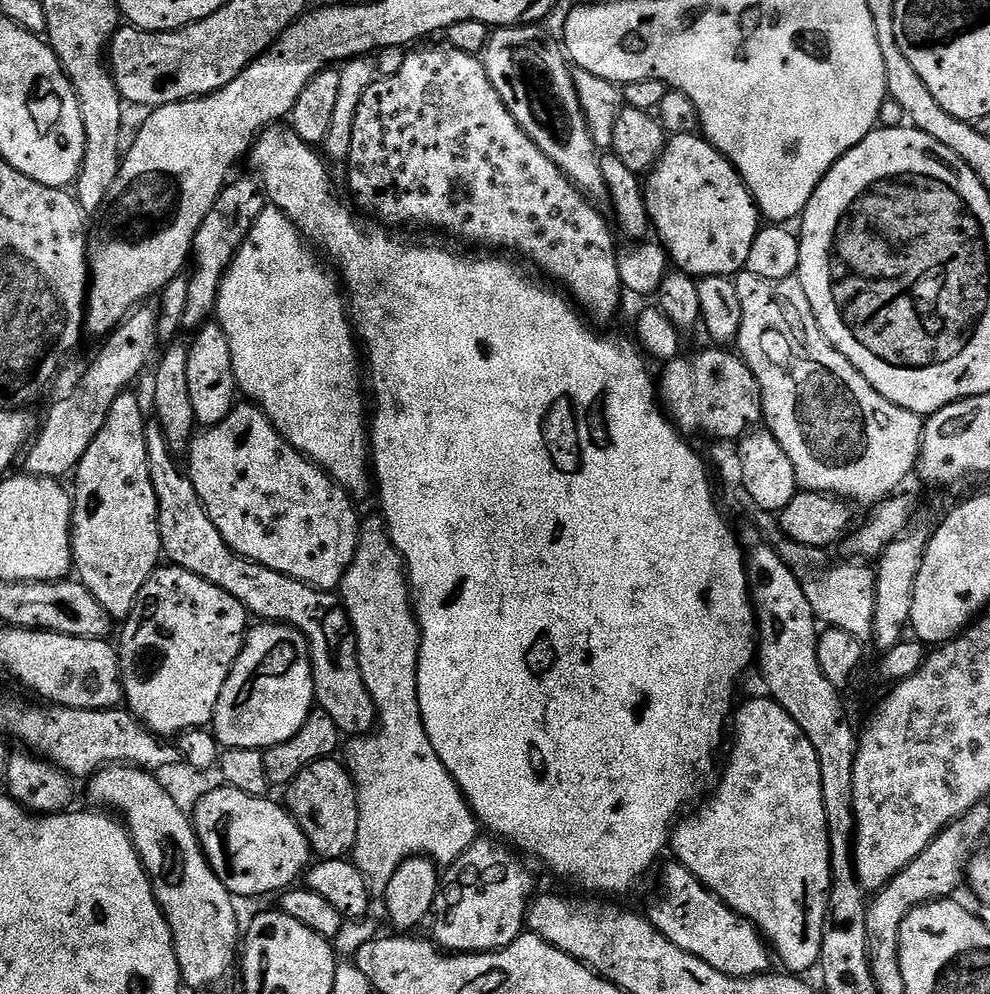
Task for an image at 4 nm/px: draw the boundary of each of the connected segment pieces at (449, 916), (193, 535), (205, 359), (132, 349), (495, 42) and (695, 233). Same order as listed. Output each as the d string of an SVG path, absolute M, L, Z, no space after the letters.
M477 838L453 864L447 865L442 876L443 887L436 896L430 936L449 954L497 952L499 948L510 946L510 942L517 940L526 928L525 913L534 896L532 876L523 864L525 861L515 851L510 850L507 843L496 838L487 839Z
M152 422L145 427L146 458L150 466L150 482L158 498L158 530L163 555L173 565L206 578L218 590L226 590L253 617L264 622L283 622L297 628L308 640L308 657L312 659L312 681L316 691L315 703L319 711L334 718L334 726L345 737L359 738L373 731L377 723L376 707L372 705L370 690L362 682L362 670L358 666L356 632L348 621L344 602L335 591L321 592L308 584L290 578L281 572L270 570L252 560L236 555L232 547L218 534L218 526L210 522L202 502L183 467L176 465L177 457L166 442L160 425Z
M209 322L204 324L201 328L195 329L193 340L190 340L188 344L188 361L186 362L186 382L190 385L190 402L194 406L194 418L197 425L204 428L213 428L218 422L222 422L228 415L231 414L234 405L238 400L238 389L236 387L236 379L234 378L234 362L230 358L230 342L226 342L226 334L222 330L222 326L219 322Z
M141 306L136 311L128 313L121 320L118 327L113 332L108 333L106 339L101 343L105 344L101 346L100 354L97 356L96 361L85 370L84 377L80 380L80 385L65 400L58 401L49 410L48 417L42 420L26 452L26 460L28 456L27 471L31 475L64 478L67 472L68 475L75 473L77 466L80 465L80 460L86 454L86 450L90 450L90 442L94 442L98 430L102 430L102 426L106 422L106 414L110 410L110 406L114 406L114 398L118 398L123 392L129 391L133 387L132 383L143 374L144 367L148 363L150 363L149 365L153 363L154 357L158 352L156 331L160 325L160 313L155 307L148 307L152 306Z
M519 24L513 28L497 28L488 37L482 59L486 74L498 90L498 96L522 130L568 175L569 180L593 201L607 197L606 182L602 182L599 153L589 132L585 112L574 86L573 69L563 43L535 24Z
M703 135L674 136L665 143L660 161L647 173L644 197L648 203L652 228L660 235L657 236L659 243L663 244L671 263L679 271L697 278L732 278L747 269L750 246L754 246L756 233L762 227L760 209L756 207L756 199L744 185L738 170Z

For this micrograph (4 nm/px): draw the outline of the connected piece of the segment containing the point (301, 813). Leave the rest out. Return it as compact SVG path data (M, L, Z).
M336 758L315 760L313 764L306 766L306 770L302 770L302 774L298 774L298 778L294 778L294 782L286 788L288 813L298 822L298 826L306 834L308 845L320 860L339 860L347 857L355 849L358 838L360 803L356 797L356 783L352 781L352 774L347 767L341 761L339 764L338 761L339 759Z

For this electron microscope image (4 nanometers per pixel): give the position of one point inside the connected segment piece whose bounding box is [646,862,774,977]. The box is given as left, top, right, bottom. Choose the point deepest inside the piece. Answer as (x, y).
(686, 912)

